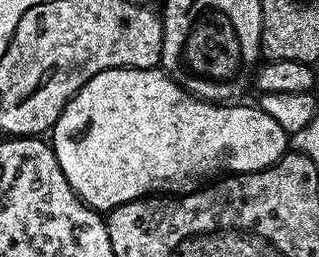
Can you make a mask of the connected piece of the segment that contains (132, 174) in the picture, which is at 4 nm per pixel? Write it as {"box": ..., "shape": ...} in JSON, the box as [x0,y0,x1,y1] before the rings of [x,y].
{"box":[51,67,291,213],"shape":[[[116,67],[107,69],[103,73],[95,73],[75,97],[63,109],[63,113],[58,117],[57,124],[53,126],[51,132],[51,146],[55,157],[59,161],[59,169],[63,169],[63,177],[71,185],[71,189],[79,196],[88,207],[93,208],[98,213],[108,213],[115,210],[119,205],[129,203],[133,199],[146,198],[150,193],[168,193],[170,196],[187,195],[190,191],[199,191],[210,181],[224,176],[226,173],[241,175],[245,171],[258,171],[267,169],[271,165],[278,163],[285,152],[290,150],[291,136],[272,117],[263,113],[260,105],[253,107],[237,107],[241,105],[226,105],[225,103],[214,103],[207,99],[198,99],[184,91],[170,75],[165,74],[160,69],[135,69],[134,67]]]}

